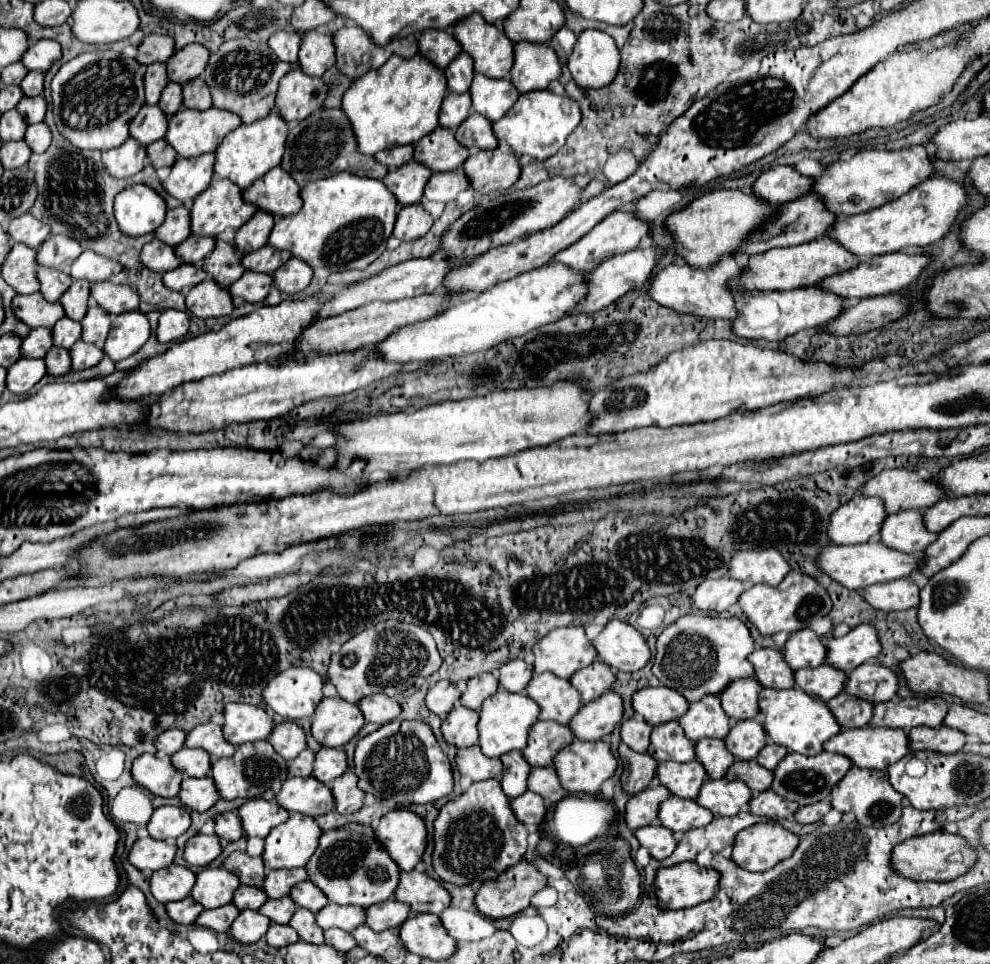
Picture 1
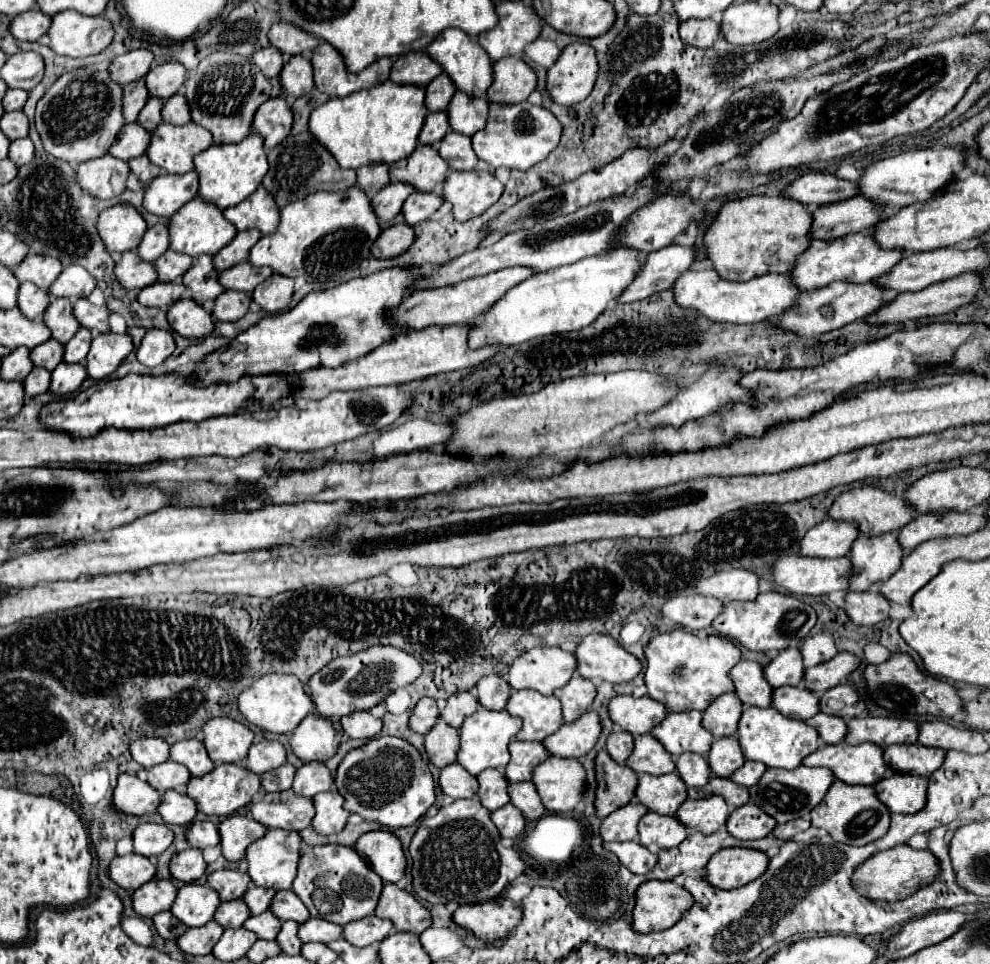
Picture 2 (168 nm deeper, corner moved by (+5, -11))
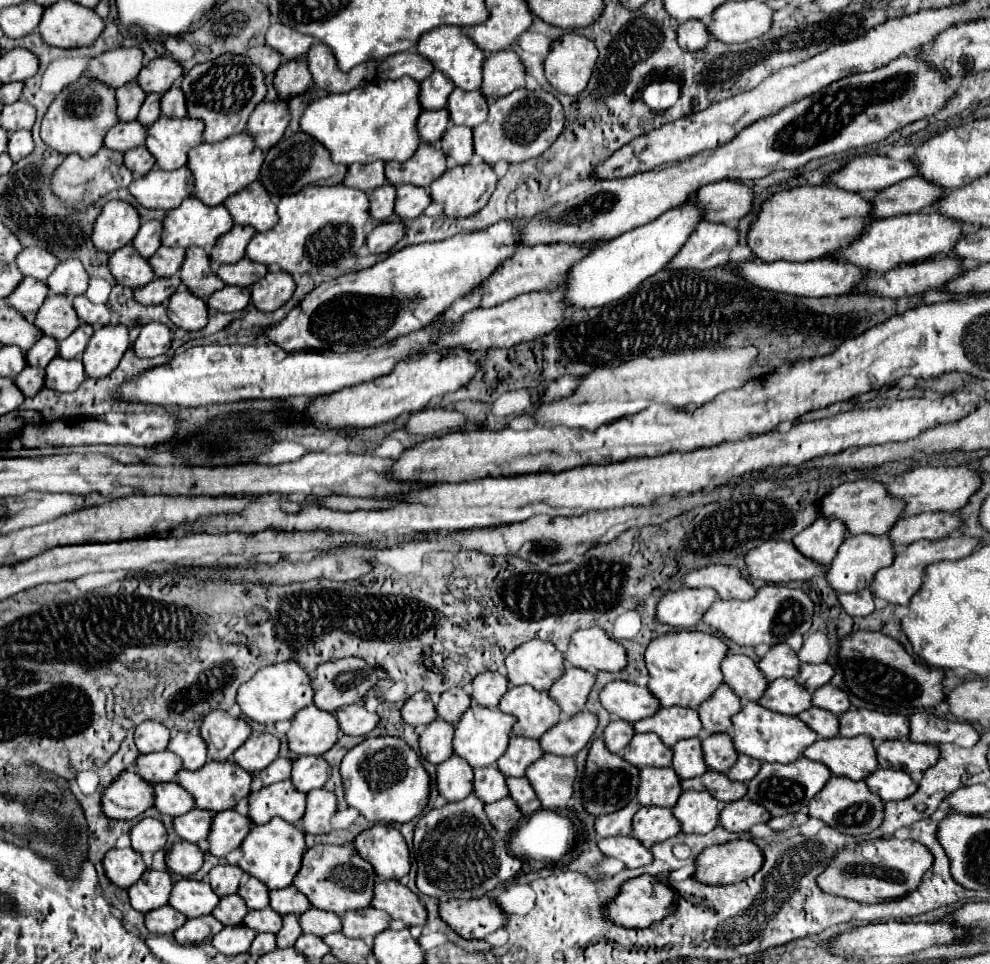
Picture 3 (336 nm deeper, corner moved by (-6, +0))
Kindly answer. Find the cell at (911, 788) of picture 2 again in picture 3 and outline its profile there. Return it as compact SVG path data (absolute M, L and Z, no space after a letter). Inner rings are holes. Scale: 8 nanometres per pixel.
M878 768L874 774L866 778L866 784L884 802L904 800L918 790L918 784L910 778L908 772L900 772L892 768Z

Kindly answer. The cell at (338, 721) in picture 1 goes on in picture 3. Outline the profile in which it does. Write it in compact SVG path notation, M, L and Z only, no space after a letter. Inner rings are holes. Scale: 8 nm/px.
M310 704L296 712L292 728L288 730L288 746L296 754L318 754L328 752L338 740L338 720L332 712L324 712Z

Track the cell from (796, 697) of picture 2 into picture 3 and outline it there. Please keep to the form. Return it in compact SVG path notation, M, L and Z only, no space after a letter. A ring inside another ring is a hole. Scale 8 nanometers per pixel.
M774 680L758 702L768 710L798 716L812 708L812 694L802 684L796 684L796 680Z

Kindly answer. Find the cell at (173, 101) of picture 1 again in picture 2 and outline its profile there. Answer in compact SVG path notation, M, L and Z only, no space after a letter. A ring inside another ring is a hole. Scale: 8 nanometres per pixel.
M151 97L147 101L147 105L141 109L141 113L137 117L137 123L141 127L145 127L147 131L153 131L161 123L161 107L163 107L163 101L157 99L157 97Z

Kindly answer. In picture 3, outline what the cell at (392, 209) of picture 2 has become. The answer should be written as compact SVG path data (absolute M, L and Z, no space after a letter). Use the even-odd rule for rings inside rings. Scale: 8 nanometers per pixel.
M382 184L370 194L370 216L376 220L386 220L394 214L396 204L396 186Z

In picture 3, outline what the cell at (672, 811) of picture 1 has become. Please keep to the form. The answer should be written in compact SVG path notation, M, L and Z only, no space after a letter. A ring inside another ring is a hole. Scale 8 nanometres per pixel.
M642 806L634 814L632 828L634 828L632 832L634 838L638 838L640 842L656 844L656 842L664 842L676 836L680 832L680 822L668 808Z

